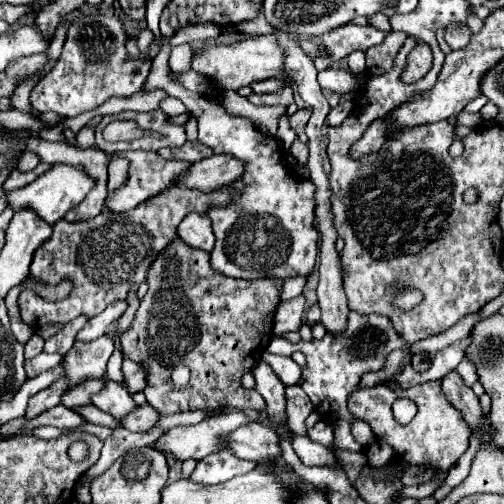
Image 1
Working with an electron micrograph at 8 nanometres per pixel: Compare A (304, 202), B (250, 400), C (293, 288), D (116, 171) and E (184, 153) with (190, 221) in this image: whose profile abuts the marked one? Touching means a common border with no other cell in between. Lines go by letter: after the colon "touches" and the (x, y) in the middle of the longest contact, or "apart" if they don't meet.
A: touches (212, 232)
B: touches (191, 246)
C: apart
D: apart
E: apart

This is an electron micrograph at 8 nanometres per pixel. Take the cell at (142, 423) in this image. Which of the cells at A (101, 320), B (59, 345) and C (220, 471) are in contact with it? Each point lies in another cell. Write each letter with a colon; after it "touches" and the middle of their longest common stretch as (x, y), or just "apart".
A: apart
B: apart
C: apart

